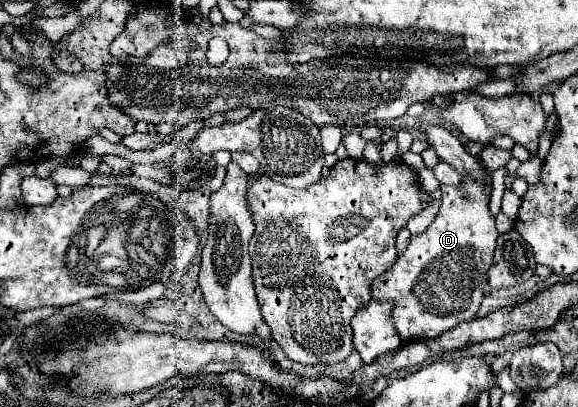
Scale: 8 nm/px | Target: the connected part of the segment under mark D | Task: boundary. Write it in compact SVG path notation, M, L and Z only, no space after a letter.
M463 176L461 180L461 186L441 186L441 210L433 224L423 234L411 236L409 248L397 258L393 268L383 272L383 276L373 282L373 296L395 302L391 318L403 342L417 340L419 336L435 338L455 328L459 322L473 320L483 300L487 286L487 270L493 264L495 240L499 236L495 228L495 218L489 212L491 184L485 184L483 180L475 180L471 176Z

